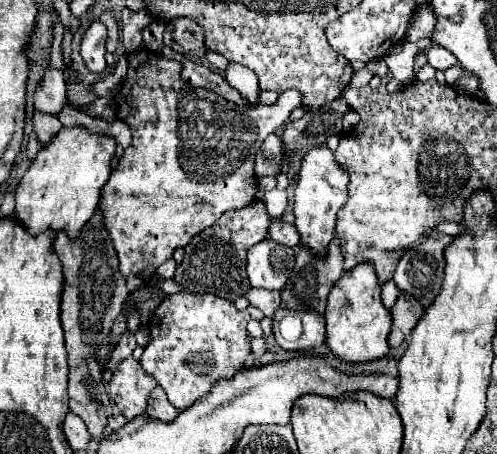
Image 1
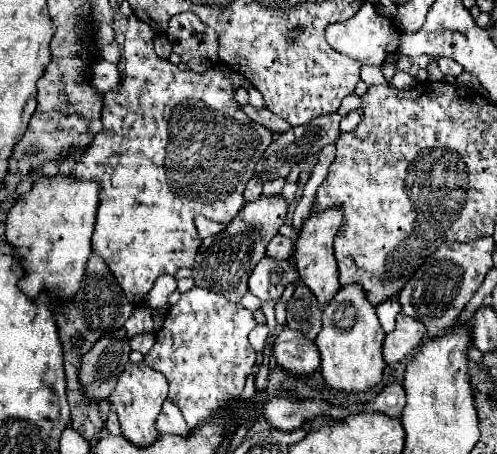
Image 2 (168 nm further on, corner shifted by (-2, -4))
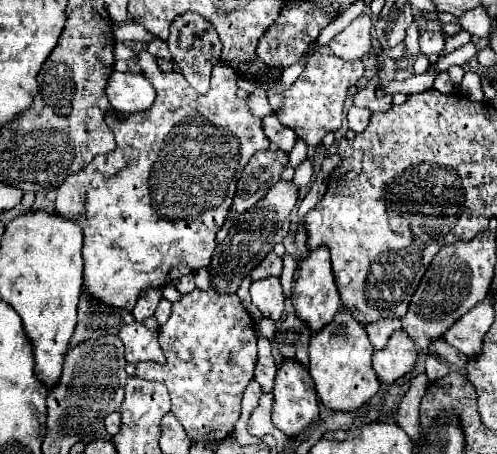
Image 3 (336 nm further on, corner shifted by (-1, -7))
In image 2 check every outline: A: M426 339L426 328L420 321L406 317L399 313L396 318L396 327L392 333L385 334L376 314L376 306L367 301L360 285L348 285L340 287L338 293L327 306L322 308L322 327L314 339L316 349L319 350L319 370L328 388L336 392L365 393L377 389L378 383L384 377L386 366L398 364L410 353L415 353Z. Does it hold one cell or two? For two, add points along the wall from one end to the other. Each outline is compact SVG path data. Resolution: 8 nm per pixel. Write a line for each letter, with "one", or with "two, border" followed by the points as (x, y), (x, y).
A: two, border (386, 334), (381, 346), (382, 361), (386, 365)

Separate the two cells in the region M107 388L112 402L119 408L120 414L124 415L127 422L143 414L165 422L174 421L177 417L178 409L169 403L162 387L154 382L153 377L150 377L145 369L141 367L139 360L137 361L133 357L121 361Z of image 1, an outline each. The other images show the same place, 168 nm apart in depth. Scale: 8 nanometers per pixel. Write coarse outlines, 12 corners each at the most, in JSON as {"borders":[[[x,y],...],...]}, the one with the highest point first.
{"borders":[[[133,357],[107,385],[127,422],[145,413],[157,382]],[[161,386],[152,393],[144,415],[174,421],[178,409],[171,405]]]}

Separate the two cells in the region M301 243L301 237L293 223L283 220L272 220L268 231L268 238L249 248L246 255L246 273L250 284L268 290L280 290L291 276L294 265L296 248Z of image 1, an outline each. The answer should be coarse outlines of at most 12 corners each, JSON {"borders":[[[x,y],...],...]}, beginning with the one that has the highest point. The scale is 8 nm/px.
{"borders":[[[272,220],[268,238],[294,249],[301,237],[293,223]],[[265,238],[249,248],[250,284],[280,290],[296,250]]]}

